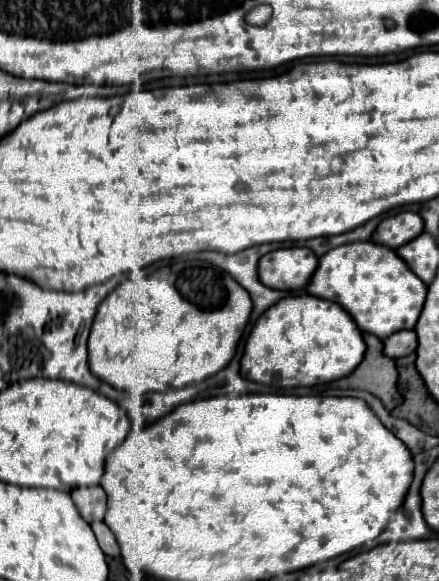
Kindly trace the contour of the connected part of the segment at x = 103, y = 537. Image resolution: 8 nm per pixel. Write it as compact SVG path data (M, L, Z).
M94 522L94 524L92 524L92 530L94 530L94 534L96 534L96 540L98 540L102 552L104 552L106 556L118 558L118 556L120 556L120 548L118 548L118 544L116 544L114 534L108 530L108 526L106 526L104 522Z

